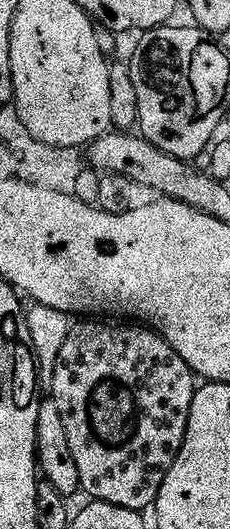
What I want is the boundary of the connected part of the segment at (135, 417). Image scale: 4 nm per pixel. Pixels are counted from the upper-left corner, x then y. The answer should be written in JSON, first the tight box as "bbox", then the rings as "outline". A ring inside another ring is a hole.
{"bbox":[49,322,196,511],"outline":[[[79,322],[79,326],[71,325],[68,340],[64,340],[64,348],[56,356],[49,393],[60,408],[64,432],[68,432],[68,448],[72,448],[76,472],[80,472],[81,493],[90,494],[86,496],[96,502],[116,504],[116,508],[149,511],[184,444],[196,375],[161,334],[141,324]]]}

